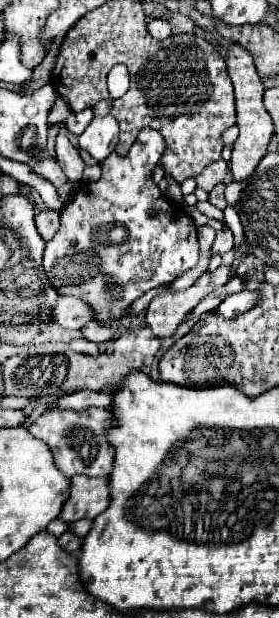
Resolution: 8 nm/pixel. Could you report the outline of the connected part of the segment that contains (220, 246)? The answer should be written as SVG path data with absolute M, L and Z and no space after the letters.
M224 227L224 229L220 229L218 231L218 235L216 235L216 239L214 239L214 245L212 245L212 255L224 255L224 253L228 253L228 251L232 251L232 247L234 247L234 239L232 239L232 231L228 229L228 227Z

